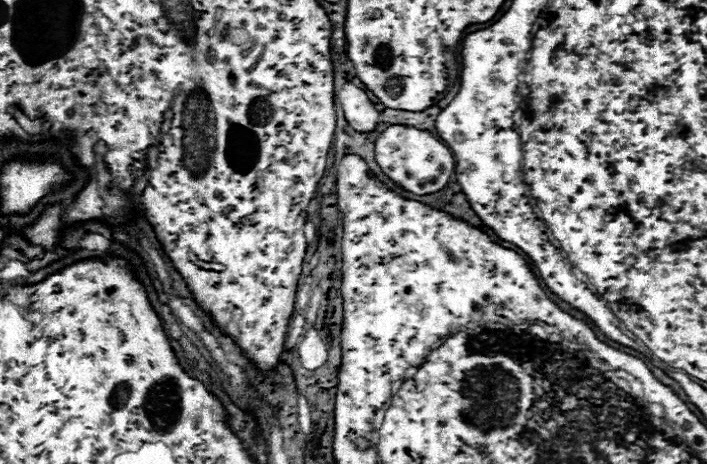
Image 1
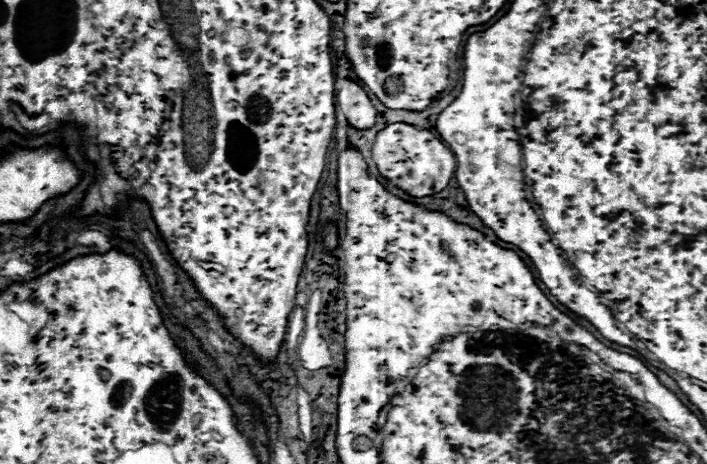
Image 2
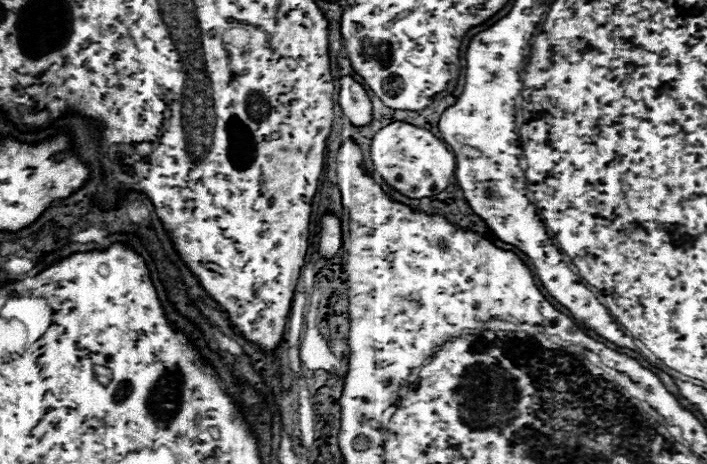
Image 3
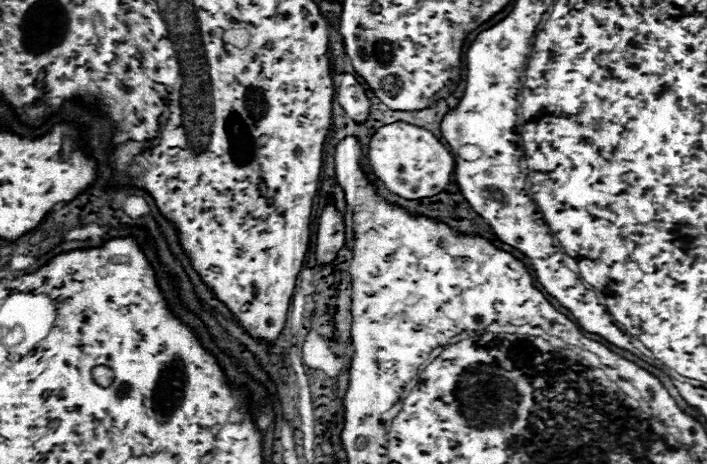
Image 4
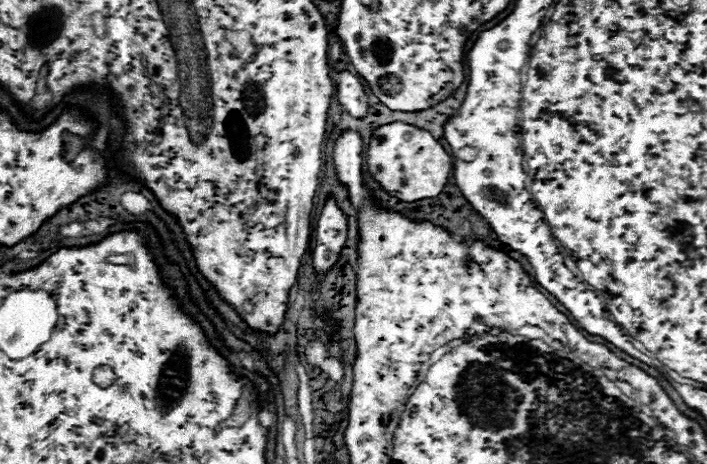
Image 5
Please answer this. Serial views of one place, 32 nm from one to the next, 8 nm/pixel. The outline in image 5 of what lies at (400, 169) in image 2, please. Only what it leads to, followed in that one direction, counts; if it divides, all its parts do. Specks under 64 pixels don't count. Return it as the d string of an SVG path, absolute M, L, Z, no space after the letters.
M392 122L374 130L366 150L368 174L392 196L404 202L434 198L448 182L452 158L440 142L426 130L404 122Z

